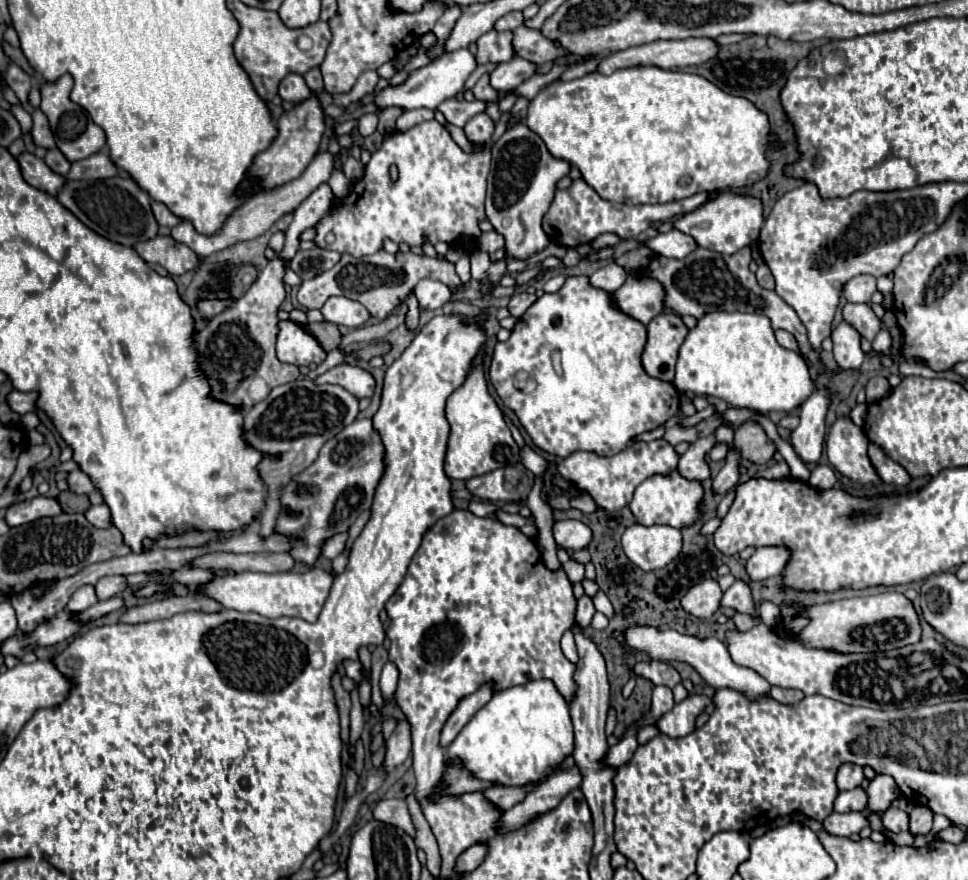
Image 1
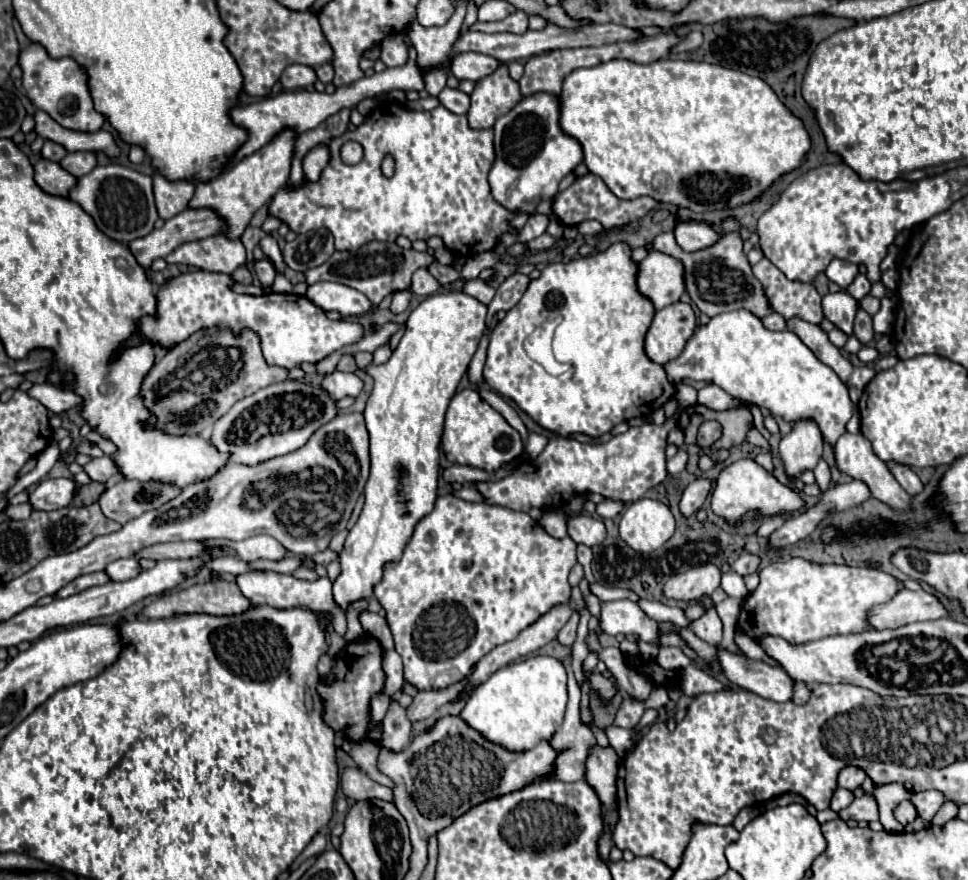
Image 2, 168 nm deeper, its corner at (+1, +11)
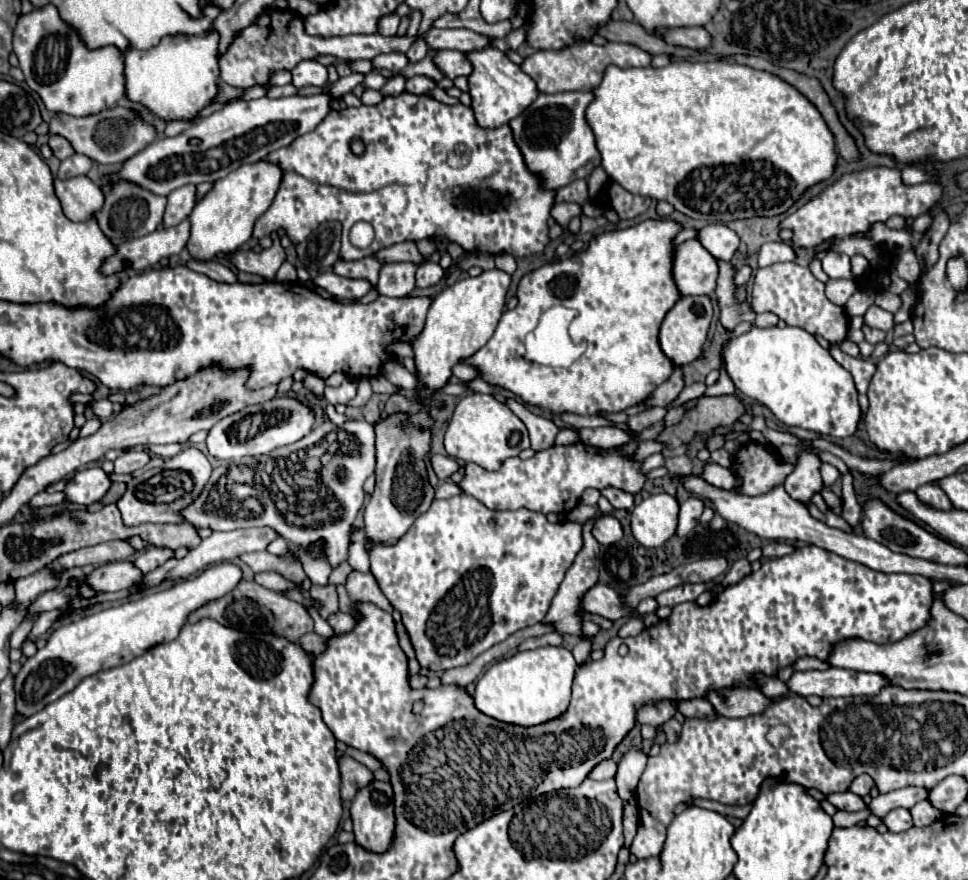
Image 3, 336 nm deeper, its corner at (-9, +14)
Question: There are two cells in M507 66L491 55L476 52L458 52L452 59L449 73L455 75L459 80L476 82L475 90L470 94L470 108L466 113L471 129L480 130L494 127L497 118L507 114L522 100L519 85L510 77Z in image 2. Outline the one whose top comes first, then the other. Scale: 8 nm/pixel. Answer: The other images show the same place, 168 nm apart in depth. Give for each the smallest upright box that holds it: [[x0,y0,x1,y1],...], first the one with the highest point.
[[449,52,502,82],[466,64,522,129]]

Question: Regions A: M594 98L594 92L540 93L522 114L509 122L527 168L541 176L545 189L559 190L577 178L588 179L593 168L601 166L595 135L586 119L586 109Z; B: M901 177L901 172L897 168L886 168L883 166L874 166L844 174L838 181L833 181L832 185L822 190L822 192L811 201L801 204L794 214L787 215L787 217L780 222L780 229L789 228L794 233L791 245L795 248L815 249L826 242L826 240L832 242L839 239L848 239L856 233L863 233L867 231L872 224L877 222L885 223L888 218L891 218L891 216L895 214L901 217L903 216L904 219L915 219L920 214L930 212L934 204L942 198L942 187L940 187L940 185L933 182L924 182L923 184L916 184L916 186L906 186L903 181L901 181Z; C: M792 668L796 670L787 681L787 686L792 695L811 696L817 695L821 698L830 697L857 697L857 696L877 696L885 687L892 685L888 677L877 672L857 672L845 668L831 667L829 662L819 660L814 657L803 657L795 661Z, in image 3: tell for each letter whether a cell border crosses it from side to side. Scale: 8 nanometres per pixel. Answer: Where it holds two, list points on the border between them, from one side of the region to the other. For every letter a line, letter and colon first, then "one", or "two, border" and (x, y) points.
A: one
B: one
C: two, border (831, 667), (821, 670), (796, 671)

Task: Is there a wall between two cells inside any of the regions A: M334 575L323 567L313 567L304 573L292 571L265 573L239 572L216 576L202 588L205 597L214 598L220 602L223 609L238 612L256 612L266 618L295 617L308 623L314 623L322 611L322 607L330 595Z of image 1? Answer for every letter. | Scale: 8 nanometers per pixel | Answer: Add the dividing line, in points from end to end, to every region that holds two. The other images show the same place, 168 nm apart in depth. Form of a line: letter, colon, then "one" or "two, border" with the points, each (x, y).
A: one

